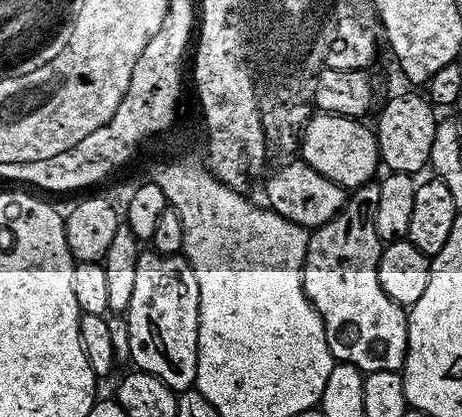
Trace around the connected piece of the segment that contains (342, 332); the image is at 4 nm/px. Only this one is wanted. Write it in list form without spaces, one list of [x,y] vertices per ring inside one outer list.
[[[371,180],[357,187],[347,197],[345,206],[328,224],[318,227],[307,237],[306,259],[302,265],[302,287],[306,299],[314,305],[322,317],[328,348],[339,363],[357,366],[363,372],[372,370],[401,371],[406,360],[406,319],[407,311],[399,302],[393,302],[380,288],[378,261],[382,255],[383,241],[376,232],[374,205],[380,200],[378,182]]]

